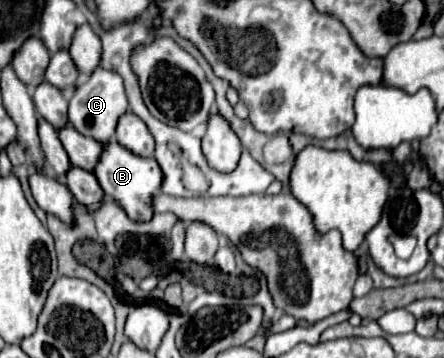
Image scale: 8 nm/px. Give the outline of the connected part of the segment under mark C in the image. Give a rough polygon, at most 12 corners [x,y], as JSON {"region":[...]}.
{"region":[[97,68],[69,100],[69,122],[107,142],[127,112],[123,80]]}

